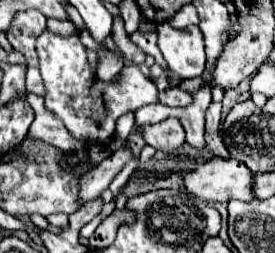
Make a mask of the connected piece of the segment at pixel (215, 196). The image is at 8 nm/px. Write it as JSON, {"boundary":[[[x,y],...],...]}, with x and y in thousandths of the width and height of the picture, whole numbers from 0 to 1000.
{"boundary":[[[778,621],[771,636],[727,644],[705,676],[691,676],[669,700],[669,739],[684,763],[742,787],[742,794],[836,794],[836,787],[873,787],[873,794],[916,794],[924,787],[924,684],[865,628],[815,628],[815,621]]]}

